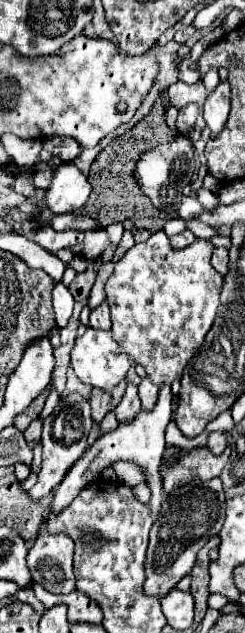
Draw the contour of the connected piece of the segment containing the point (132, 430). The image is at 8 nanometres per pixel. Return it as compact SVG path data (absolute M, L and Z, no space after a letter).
M160 387L158 401L156 401L154 409L150 409L150 411L140 409L140 413L130 423L118 423L118 427L114 431L104 433L102 437L98 437L86 449L86 453L72 465L72 469L66 473L64 481L56 489L56 495L54 495L54 501L50 503L48 513L60 513L66 505L70 505L70 501L84 487L88 487L94 479L98 479L102 469L110 467L116 461L130 461L130 463L138 465L140 469L144 469L144 477L146 477L144 483L152 491L152 497L148 501L148 509L150 509L152 515L156 515L158 507L162 505L162 499L164 499L164 495L162 495L162 477L158 473L158 467L160 467L160 459L162 459L162 453L164 453L164 445L166 445L164 443L164 431L166 431L166 425L170 423L170 419L172 419L172 389L170 387Z

